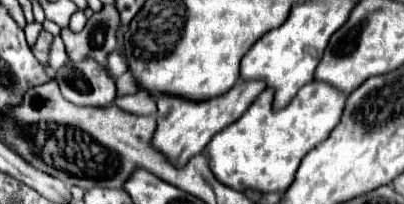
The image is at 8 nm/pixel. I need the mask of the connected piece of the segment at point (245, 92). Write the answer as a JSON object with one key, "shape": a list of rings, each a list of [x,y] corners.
{"shape":[[[238,81],[230,91],[220,97],[192,103],[176,97],[160,97],[156,107],[156,131],[152,137],[152,147],[160,151],[174,167],[184,167],[194,155],[202,153],[206,143],[224,127],[240,119],[240,115],[250,107],[250,103],[264,91],[264,83],[244,83]]]}

